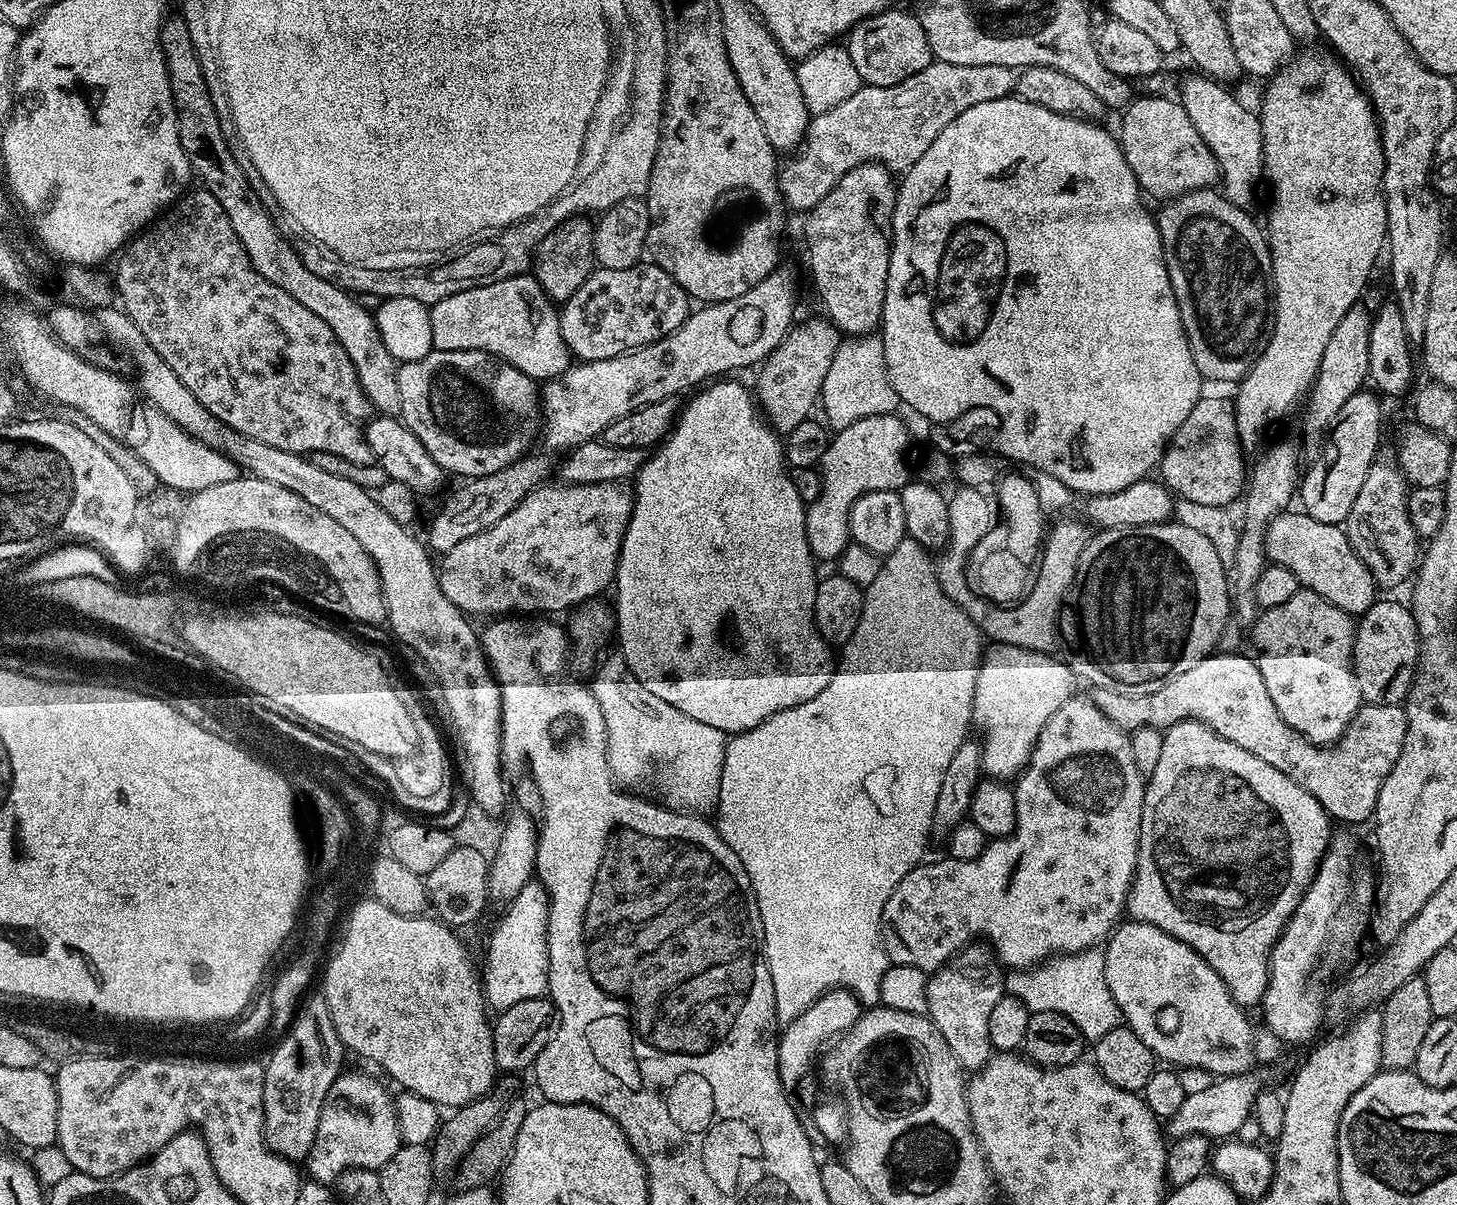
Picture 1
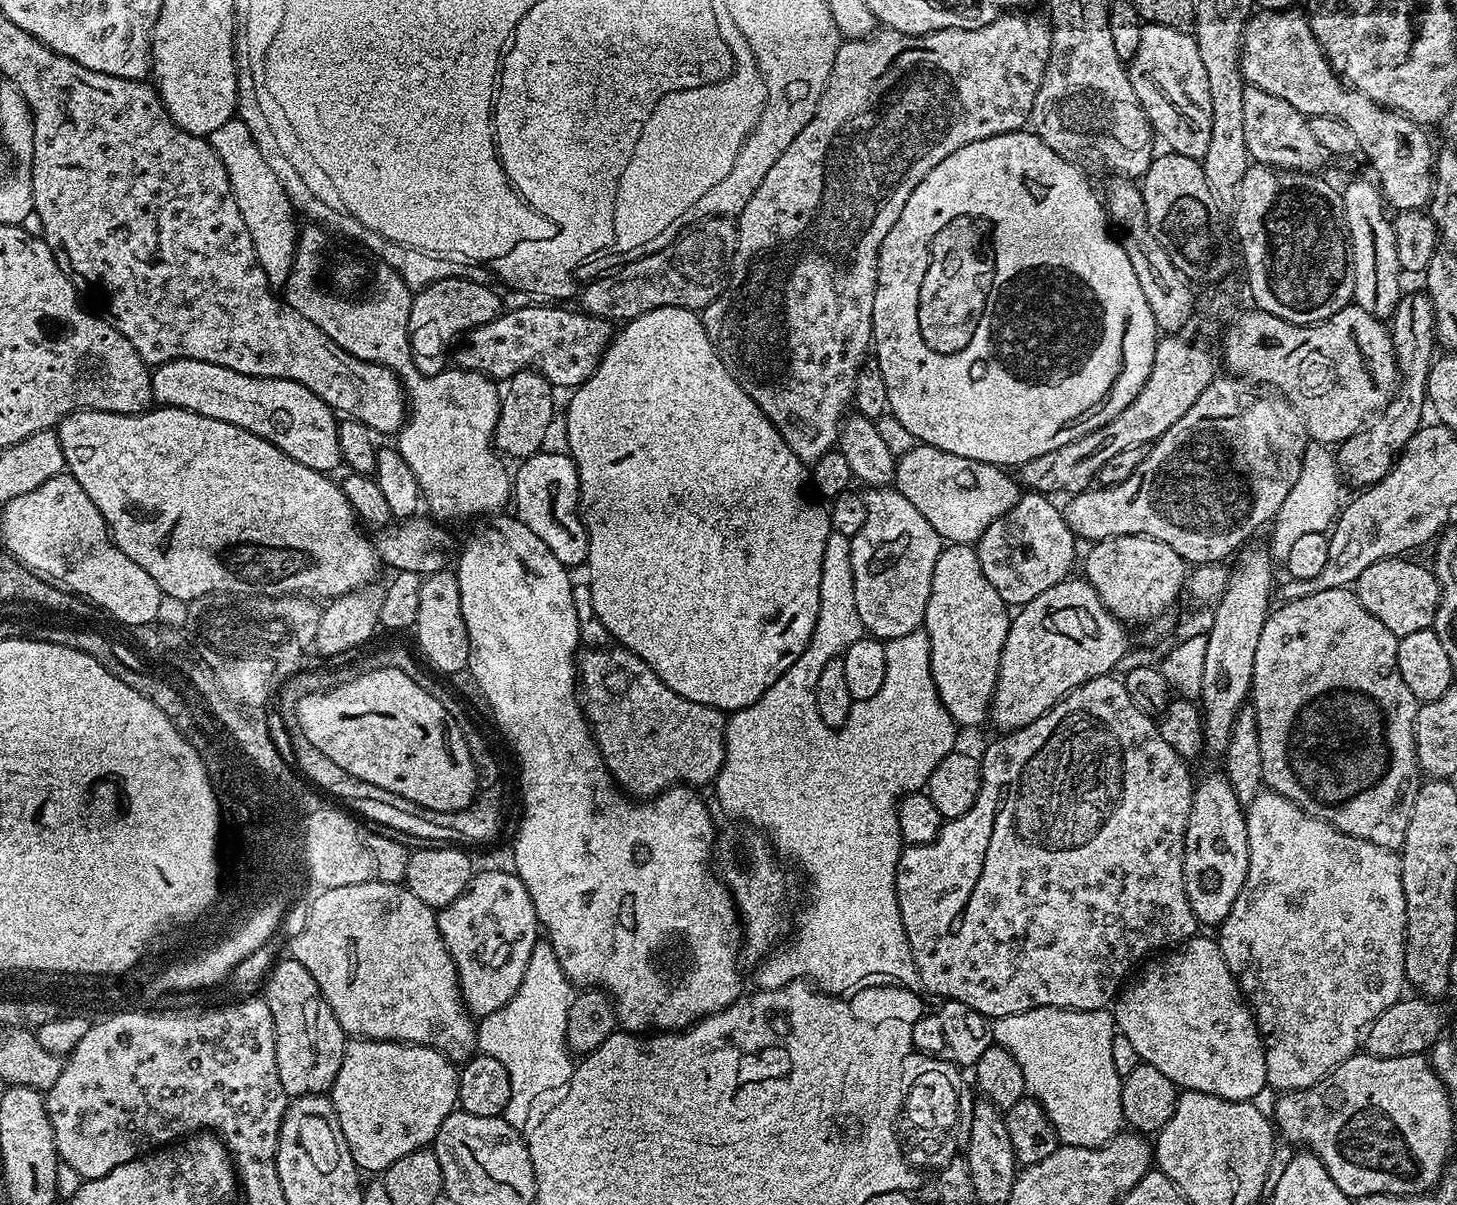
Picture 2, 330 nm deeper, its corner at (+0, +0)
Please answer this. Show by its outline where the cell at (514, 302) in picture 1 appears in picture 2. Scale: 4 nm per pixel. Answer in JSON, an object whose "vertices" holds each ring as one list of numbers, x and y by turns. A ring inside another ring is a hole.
{"vertices":[[451,276,445,280,436,280,413,295,408,337,412,347,412,361,419,372,424,376,437,376,439,372,445,371,446,363,444,364,442,357,436,355,452,339,455,341,461,334,482,326,500,315,502,305,500,296,495,291,495,287,487,284]]}

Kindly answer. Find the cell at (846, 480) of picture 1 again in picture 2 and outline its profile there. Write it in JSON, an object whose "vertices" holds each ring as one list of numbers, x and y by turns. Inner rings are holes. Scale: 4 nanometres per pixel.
{"vertices":[[917,443,897,459,894,487,934,526,941,541,975,545,994,518,1004,517,1006,510,1020,501,1022,488,1017,477,1004,472,1007,471,999,464,962,458,941,448]]}

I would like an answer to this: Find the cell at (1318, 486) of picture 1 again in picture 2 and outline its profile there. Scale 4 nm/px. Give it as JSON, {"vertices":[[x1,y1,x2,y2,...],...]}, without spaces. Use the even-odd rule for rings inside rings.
{"vertices":[[1419,290,1413,296,1401,295,1400,303,1390,317,1392,345,1396,351,1400,381,1392,399,1384,405,1379,415,1335,449,1336,466,1347,483,1349,480,1352,484,1360,484,1359,486,1376,484,1396,463,1406,442,1410,442,1412,435,1422,427,1424,408,1426,412,1428,370,1434,359,1434,326,1434,306,1424,290]]}

